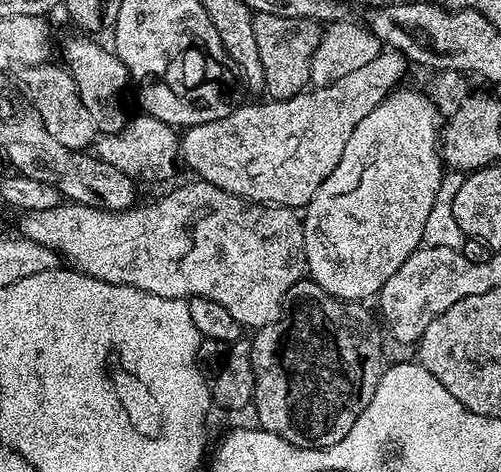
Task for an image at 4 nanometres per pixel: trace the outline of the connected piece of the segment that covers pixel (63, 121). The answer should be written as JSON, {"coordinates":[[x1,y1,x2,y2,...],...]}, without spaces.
{"coordinates":[[43,64,26,67,19,71,18,90,23,101,29,102,42,116,42,124,46,124,46,132,58,140,58,144,66,144,71,150,87,151,96,140,98,131,90,112,86,112,86,104,82,104,82,96,78,96,78,88,74,84,72,74,63,65]]}

